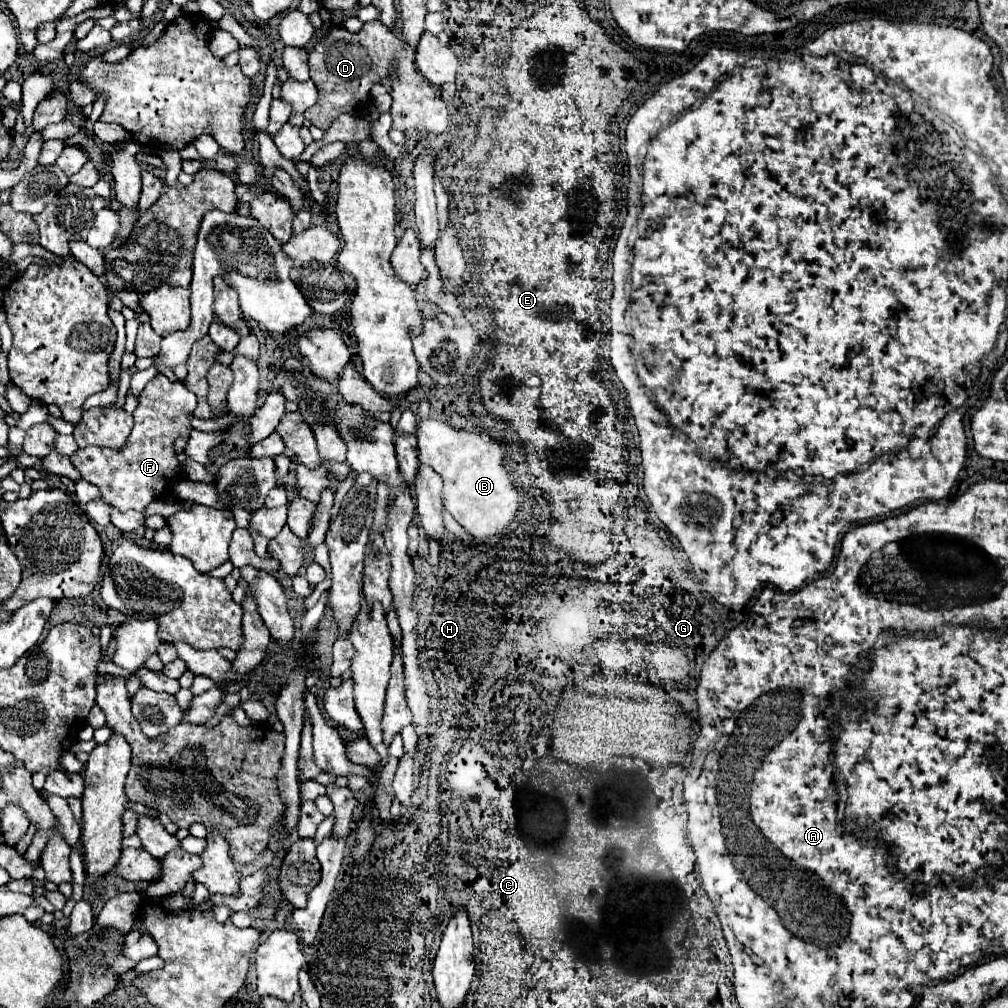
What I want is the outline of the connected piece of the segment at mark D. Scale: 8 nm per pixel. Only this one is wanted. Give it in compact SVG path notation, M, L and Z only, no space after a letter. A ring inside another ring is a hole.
M368 22L360 32L348 34L342 26L332 26L328 34L314 44L308 58L310 78L318 88L318 102L306 110L306 120L320 130L328 130L332 122L346 112L362 112L370 100L370 90L374 84L390 78L392 82L392 128L402 132L416 132L422 138L426 134L444 134L448 130L448 106L428 88L428 80L417 72L415 50L407 46L398 37L382 28L380 22ZM396 64L396 68L394 68ZM396 70L396 74L392 74Z

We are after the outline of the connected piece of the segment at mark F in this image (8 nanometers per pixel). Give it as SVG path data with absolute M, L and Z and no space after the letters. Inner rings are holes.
M158 374L140 394L140 404L134 410L134 428L126 446L118 450L86 446L76 450L70 460L84 480L100 488L100 498L106 504L120 512L138 510L144 514L150 502L158 500L162 492L172 492L184 478L182 464L176 458L174 440L190 436L190 416L194 408L196 396L182 382L172 382L164 374Z

